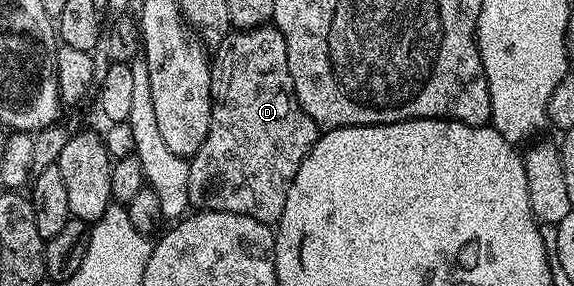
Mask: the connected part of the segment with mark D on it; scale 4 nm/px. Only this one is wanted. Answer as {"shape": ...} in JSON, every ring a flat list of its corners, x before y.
{"shape":[[275,26,230,31,221,44,216,45,211,71,213,74,211,126,203,146,199,146,199,150,189,160,188,203,197,210,243,214,264,224,276,225,285,213,291,182,299,166,303,166,319,135,317,124,307,114,307,110,303,110,295,94,287,42]]}

